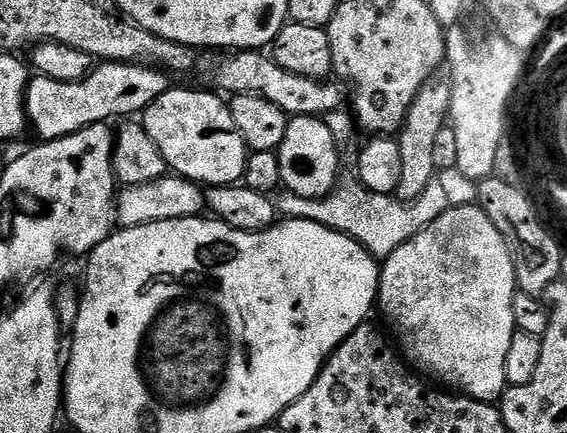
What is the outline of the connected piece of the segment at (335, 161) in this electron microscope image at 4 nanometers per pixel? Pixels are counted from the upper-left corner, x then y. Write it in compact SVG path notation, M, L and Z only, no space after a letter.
M292 117L286 127L286 139L282 139L278 152L282 163L282 185L287 192L306 199L318 199L336 188L342 172L342 149L336 144L334 135L330 135L330 127L326 127L323 119Z

